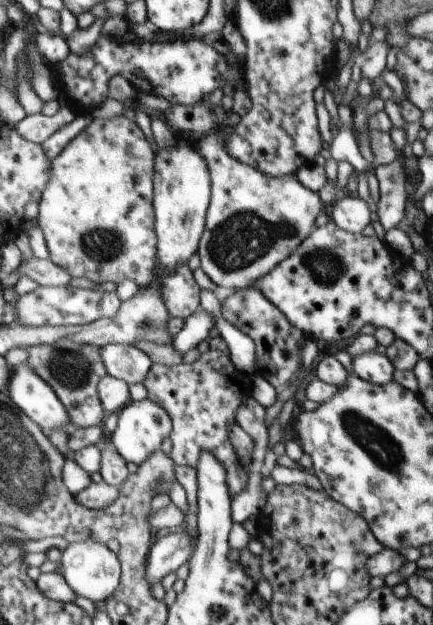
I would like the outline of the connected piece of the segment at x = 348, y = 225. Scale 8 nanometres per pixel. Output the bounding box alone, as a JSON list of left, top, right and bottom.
[329,196,370,233]

